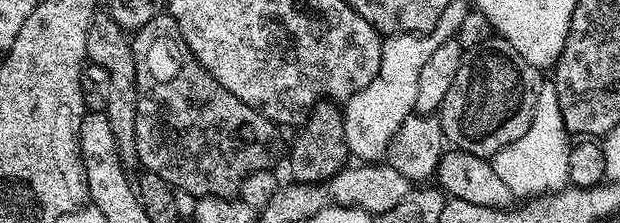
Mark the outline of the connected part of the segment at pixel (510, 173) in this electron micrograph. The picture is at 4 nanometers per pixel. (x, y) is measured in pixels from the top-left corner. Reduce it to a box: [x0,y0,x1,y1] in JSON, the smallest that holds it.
[492,81,572,201]

